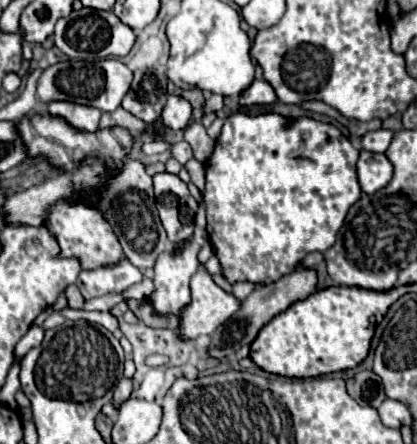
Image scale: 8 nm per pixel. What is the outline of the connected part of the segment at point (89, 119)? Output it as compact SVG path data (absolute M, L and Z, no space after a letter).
M66 100L48 102L48 112L54 116L62 116L64 120L68 120L68 124L72 124L74 128L86 130L86 132L94 132L98 128L98 120L100 120L98 108L82 106L82 104L74 104L74 102L66 102Z

